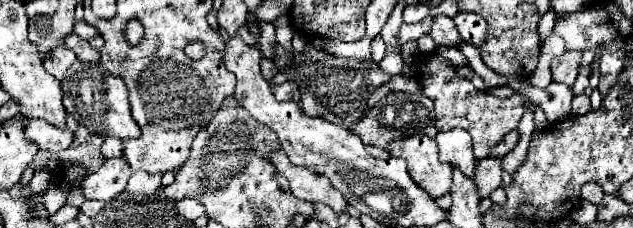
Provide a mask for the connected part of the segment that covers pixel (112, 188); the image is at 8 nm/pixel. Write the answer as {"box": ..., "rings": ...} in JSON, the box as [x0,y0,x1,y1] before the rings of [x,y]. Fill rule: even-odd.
{"box":[82,158,132,200],"rings":[[[110,158],[84,180],[82,194],[86,200],[112,200],[126,188],[130,176],[132,170],[124,158]]]}

